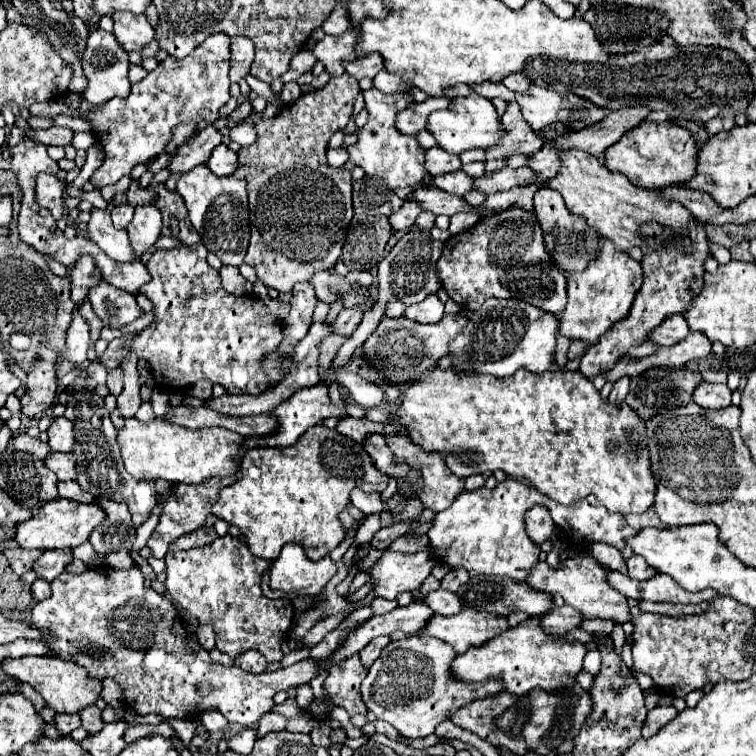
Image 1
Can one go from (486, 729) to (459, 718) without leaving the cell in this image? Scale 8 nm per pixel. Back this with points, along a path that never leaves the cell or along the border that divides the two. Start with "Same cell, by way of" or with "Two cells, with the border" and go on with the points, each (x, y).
Same cell, by way of (473, 727)

